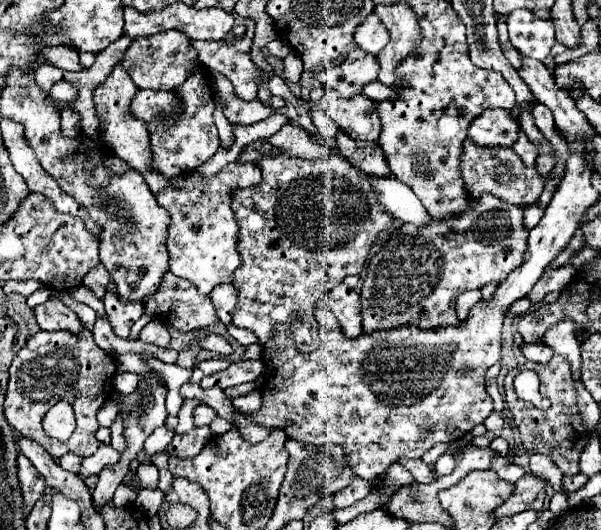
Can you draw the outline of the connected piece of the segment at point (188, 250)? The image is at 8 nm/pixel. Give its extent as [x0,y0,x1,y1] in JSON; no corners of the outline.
[156,161,262,295]

